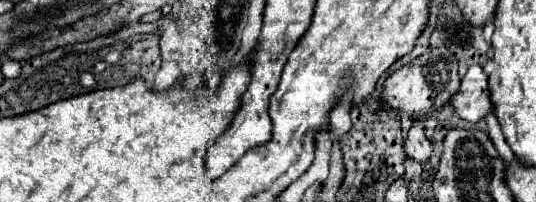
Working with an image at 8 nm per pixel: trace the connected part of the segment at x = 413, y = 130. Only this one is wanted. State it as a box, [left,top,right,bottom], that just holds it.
[404,121,432,161]

